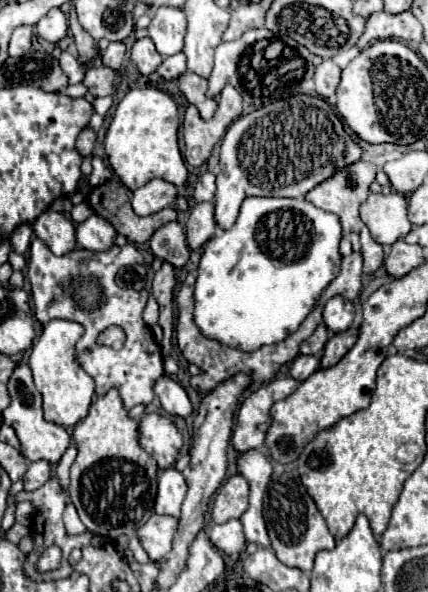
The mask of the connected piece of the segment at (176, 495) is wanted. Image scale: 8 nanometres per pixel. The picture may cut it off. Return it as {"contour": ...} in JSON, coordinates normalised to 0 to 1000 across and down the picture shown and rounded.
{"contour":[[[409,789],[376,796],[367,840],[362,840],[362,867],[367,870],[400,870],[414,877],[432,833],[437,833],[437,816]]]}

